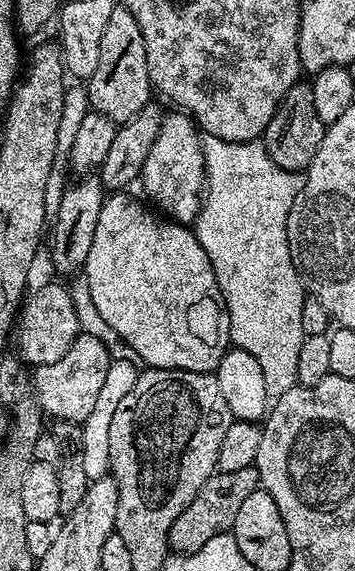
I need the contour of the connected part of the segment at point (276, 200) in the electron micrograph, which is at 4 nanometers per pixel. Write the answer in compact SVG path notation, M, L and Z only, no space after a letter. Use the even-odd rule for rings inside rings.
M207 137L203 143L203 158L207 164L207 184L205 186L203 207L199 211L199 218L193 223L193 232L196 239L201 243L201 247L205 247L205 255L209 255L209 263L213 267L219 290L225 299L225 307L229 315L229 327L231 328L231 345L234 348L249 351L249 355L253 355L253 359L257 359L265 379L265 391L268 398L274 399L285 395L285 391L295 388L297 384L297 358L304 339L303 328L301 327L301 307L303 306L303 298L305 296L305 286L299 277L298 271L295 269L295 264L289 251L287 216L297 199L297 195L305 187L305 176L302 172L294 173L293 171L285 171L281 167L277 167L277 163L273 163L273 159L269 159L262 140L229 143L225 139Z

